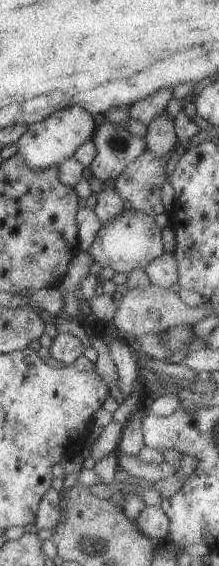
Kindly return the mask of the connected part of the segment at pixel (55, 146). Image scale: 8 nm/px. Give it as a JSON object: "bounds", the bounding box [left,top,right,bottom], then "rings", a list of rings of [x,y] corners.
{"bounds":[17,105,100,170],"rings":[[[79,105],[56,111],[47,117],[47,119],[27,126],[27,131],[25,131],[17,142],[18,152],[24,157],[25,163],[34,170],[42,170],[47,166],[54,166],[55,164],[60,165],[71,157],[74,154],[74,151],[78,150],[79,146],[82,146],[86,141],[92,139],[99,119],[100,117],[95,117],[95,119],[93,119],[93,117],[91,117],[83,107],[79,107]]]}

